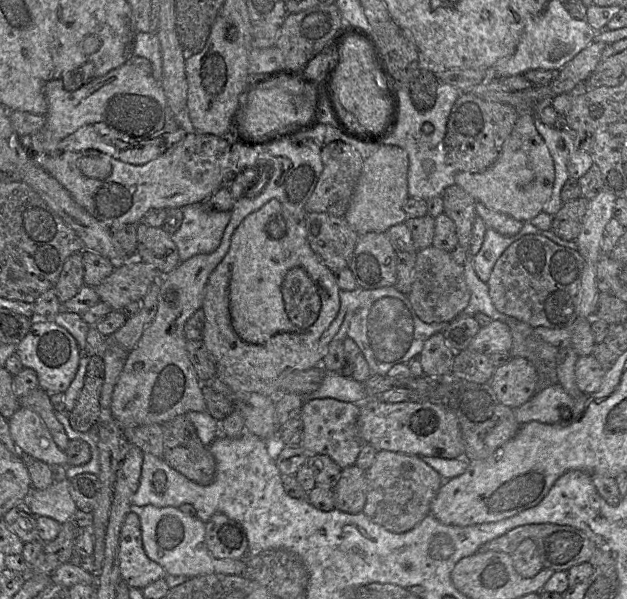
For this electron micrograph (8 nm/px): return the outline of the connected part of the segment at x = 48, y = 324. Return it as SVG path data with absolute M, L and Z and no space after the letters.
M52 321L33 322L29 332L17 344L15 355L18 356L24 368L30 368L37 374L39 388L45 392L64 393L72 382L79 363L80 348L74 337L63 327Z

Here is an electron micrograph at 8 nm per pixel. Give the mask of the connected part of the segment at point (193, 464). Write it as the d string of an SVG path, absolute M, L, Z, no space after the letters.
M185 414L160 424L163 427L162 458L176 471L199 485L209 485L215 476L215 459L198 438Z

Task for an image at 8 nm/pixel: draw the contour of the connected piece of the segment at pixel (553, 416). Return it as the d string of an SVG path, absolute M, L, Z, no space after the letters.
M556 383L537 391L514 414L521 426L531 421L567 426L574 422L573 406L574 398Z

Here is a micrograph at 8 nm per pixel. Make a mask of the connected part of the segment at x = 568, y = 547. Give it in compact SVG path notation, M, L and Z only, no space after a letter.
M542 523L517 526L505 534L484 543L479 547L478 552L498 551L510 555L525 539L531 539L535 542L543 567L554 571L568 571L575 565L588 562L597 548L595 543L577 528L569 525Z

